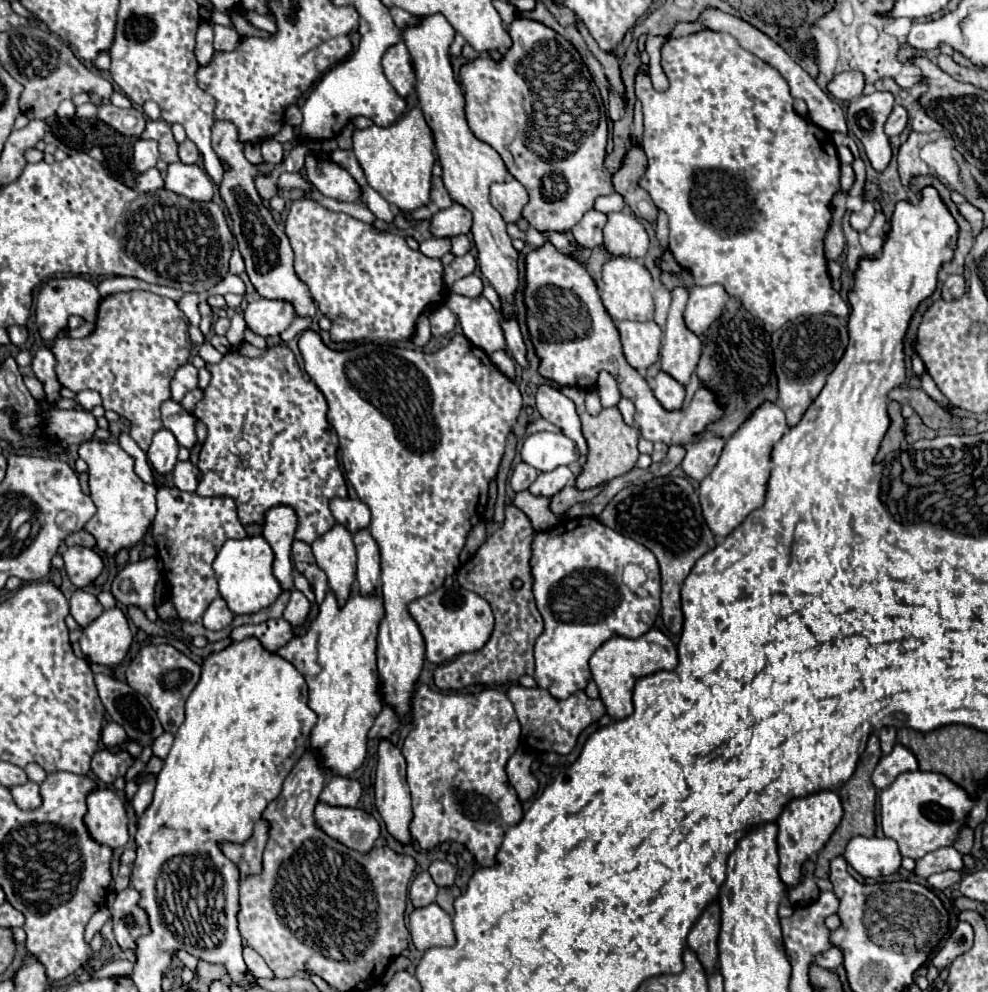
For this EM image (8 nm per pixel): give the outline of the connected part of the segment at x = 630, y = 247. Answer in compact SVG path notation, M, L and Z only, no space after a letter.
M608 213L608 223L604 227L604 245L612 255L642 259L648 251L648 233L634 215Z

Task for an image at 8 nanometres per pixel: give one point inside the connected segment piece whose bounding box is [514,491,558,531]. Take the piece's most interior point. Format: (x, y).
(537, 508)

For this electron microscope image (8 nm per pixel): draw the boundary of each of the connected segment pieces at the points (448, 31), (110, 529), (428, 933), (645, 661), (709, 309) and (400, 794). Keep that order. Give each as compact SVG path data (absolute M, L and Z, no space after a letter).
M434 13L428 17L420 17L420 23L408 25L402 31L404 43L412 55L414 71L416 71L416 93L420 107L424 111L424 119L434 135L434 145L438 153L438 161L442 165L442 181L448 189L450 197L464 205L472 215L472 237L478 249L478 261L482 275L490 281L490 285L498 291L504 305L504 315L510 317L514 313L514 293L518 289L518 251L512 247L512 241L506 233L506 221L492 207L488 199L490 185L494 181L504 181L508 171L502 157L484 141L476 139L470 131L464 115L464 93L460 83L454 77L450 63L450 43L454 41L456 31L446 21L442 13Z
M86 441L80 445L78 455L88 463L90 497L96 503L96 515L86 523L86 531L96 537L96 547L106 555L116 555L120 549L134 547L156 515L156 487L144 483L134 473L134 459L118 445L104 441Z
M436 903L414 909L410 913L410 935L416 949L428 947L450 947L456 943L452 931L452 917L442 911Z
M650 629L638 639L628 639L628 637L612 637L608 639L602 647L596 649L596 653L590 659L590 673L592 679L598 685L600 699L604 701L608 715L612 719L624 719L632 713L632 689L638 677L652 675L662 669L674 669L678 665L678 653L674 643L660 631L660 629Z
M682 269L680 277L684 279L684 283L690 283L690 299L684 311L684 319L690 331L694 331L696 335L702 335L722 313L724 305L728 303L728 293L724 291L722 285L708 285L708 287L700 287L692 283L692 277L688 271Z
M380 739L378 745L378 769L376 769L376 807L382 815L388 831L392 837L396 837L402 843L410 843L410 819L412 819L412 805L410 805L410 791L406 783L406 761L400 753L400 749L390 739Z

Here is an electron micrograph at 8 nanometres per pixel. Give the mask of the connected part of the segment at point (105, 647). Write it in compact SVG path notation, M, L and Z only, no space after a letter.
M112 607L84 627L80 647L88 661L114 667L126 657L133 639L126 613L120 607Z

